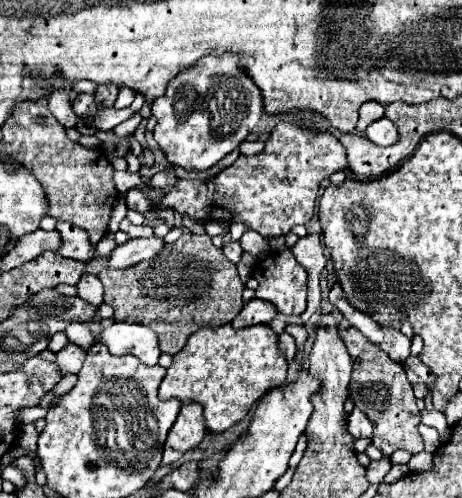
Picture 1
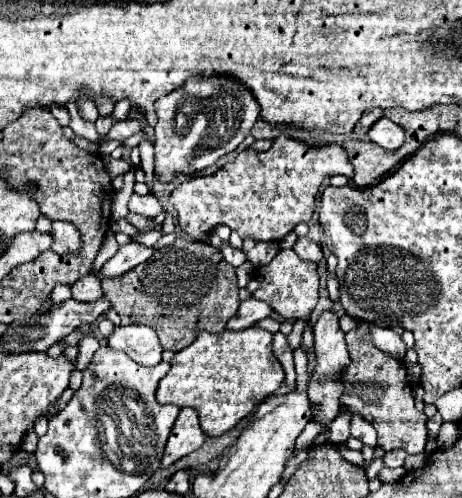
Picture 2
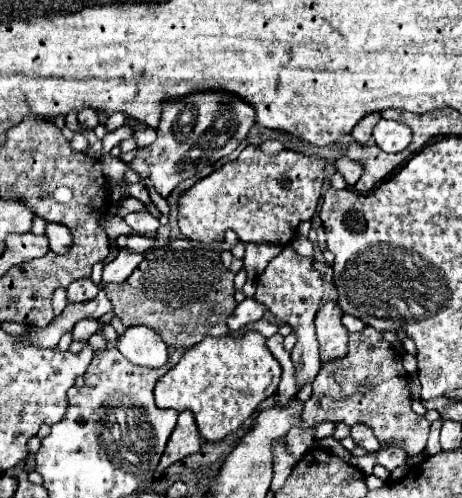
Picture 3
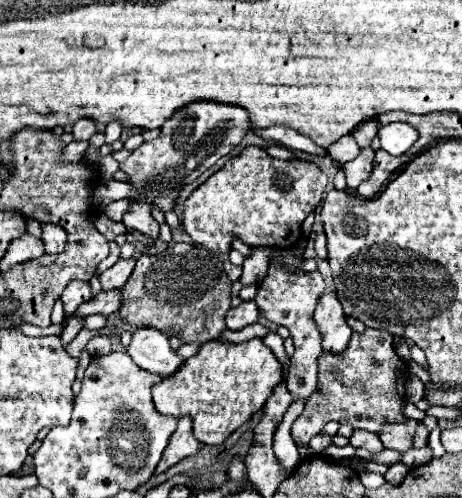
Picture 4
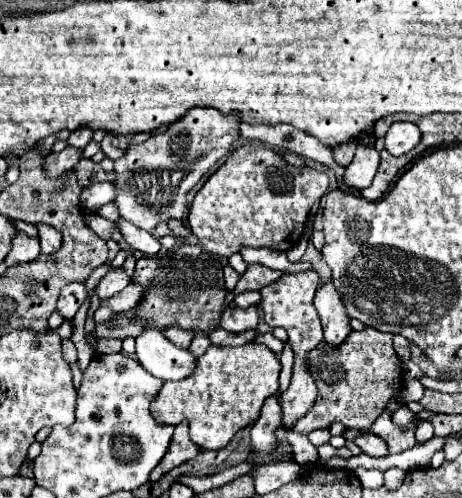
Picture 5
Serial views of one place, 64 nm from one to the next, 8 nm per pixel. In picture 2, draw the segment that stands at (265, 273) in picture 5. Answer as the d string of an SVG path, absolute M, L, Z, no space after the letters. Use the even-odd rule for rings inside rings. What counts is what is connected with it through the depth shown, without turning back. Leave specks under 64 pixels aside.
M252 238L244 240L244 254L254 268L268 264L272 260L272 256L276 256L276 252L280 252L278 242L256 242Z

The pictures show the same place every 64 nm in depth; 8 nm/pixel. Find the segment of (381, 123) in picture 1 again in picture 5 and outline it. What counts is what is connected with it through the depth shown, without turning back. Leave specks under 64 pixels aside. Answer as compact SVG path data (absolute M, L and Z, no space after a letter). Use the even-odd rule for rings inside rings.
M396 122L390 126L384 142L386 142L386 150L394 156L402 156L406 152L410 152L418 142L420 142L422 132L418 130L416 124L412 122Z

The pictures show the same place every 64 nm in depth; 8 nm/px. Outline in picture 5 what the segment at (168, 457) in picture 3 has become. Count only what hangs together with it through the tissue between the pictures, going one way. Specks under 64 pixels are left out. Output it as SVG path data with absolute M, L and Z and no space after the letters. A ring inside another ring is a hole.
M182 422L174 428L174 438L172 438L172 444L164 456L164 460L160 460L160 464L154 468L152 476L150 476L150 482L158 482L166 472L170 472L172 468L192 460L196 454L198 454L198 446L190 440L188 436L188 424Z

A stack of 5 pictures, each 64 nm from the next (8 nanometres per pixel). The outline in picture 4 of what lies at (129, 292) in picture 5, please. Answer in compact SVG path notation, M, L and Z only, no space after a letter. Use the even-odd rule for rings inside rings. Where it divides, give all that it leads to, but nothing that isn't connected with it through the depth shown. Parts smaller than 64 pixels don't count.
M112 290L112 292L100 292L96 298L84 302L76 314L82 316L90 316L90 314L114 314L118 312L118 308L122 306L122 294L120 290Z

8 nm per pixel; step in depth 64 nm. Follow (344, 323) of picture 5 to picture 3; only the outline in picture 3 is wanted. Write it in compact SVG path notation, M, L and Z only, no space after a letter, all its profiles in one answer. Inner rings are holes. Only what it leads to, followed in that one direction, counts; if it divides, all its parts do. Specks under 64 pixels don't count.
M328 300L316 312L316 336L322 362L344 358L348 352L348 330L342 324L342 308Z

